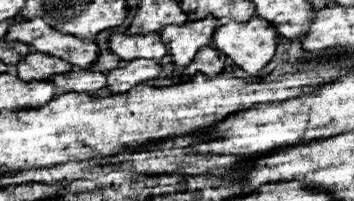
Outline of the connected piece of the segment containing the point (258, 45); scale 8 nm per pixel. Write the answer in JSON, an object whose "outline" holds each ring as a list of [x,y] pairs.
{"outline":[[[259,16],[247,22],[227,22],[213,34],[213,46],[245,72],[257,74],[275,54],[277,30]]]}

